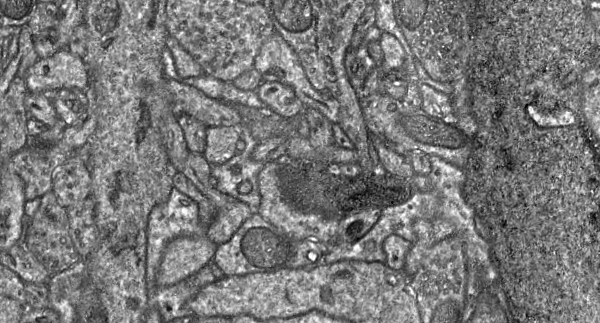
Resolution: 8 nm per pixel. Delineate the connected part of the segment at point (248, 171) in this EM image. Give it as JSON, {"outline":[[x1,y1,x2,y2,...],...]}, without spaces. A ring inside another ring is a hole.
{"outline":[[241,124,238,129,241,139,246,144,245,150,240,154,235,154,224,164,212,165,213,182,219,192,234,197,256,211,261,201,258,175,269,162,257,162,252,159,252,152,259,142,245,124],[244,182,252,184,252,190,248,194,241,194,239,191,240,184]]}

